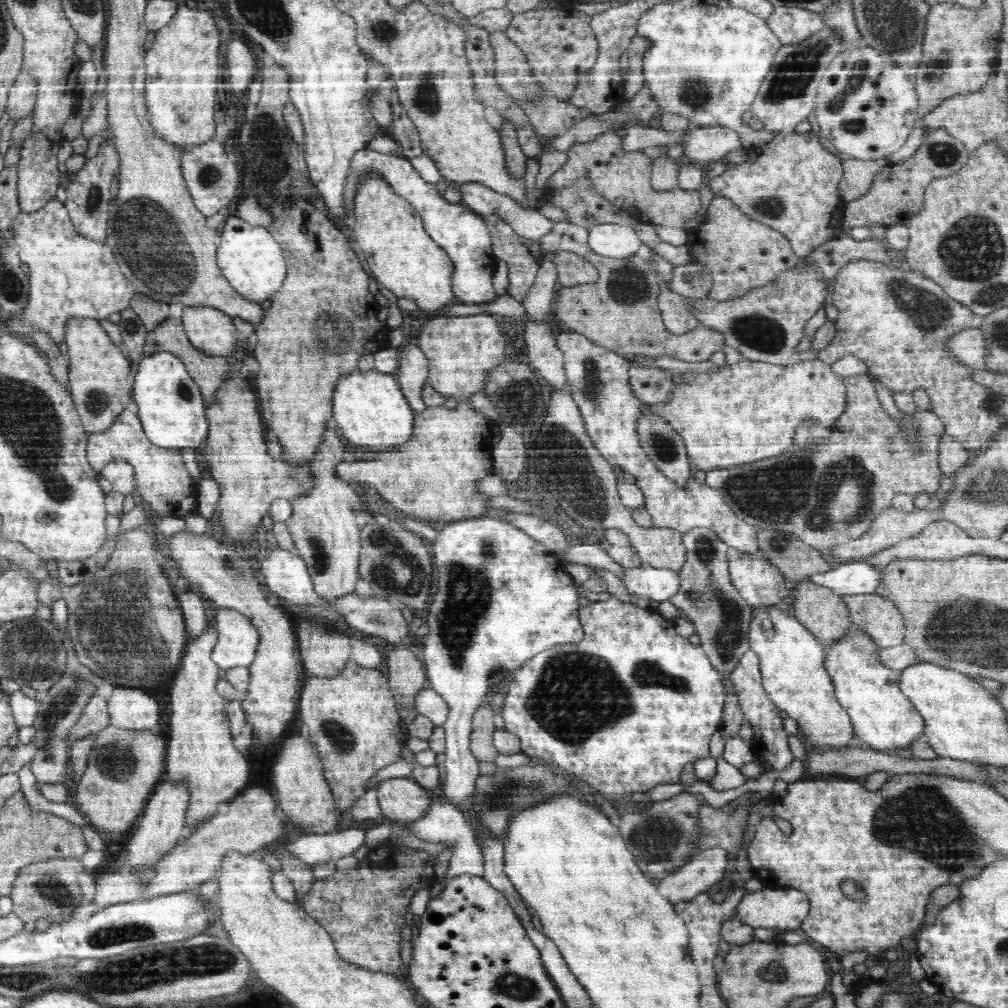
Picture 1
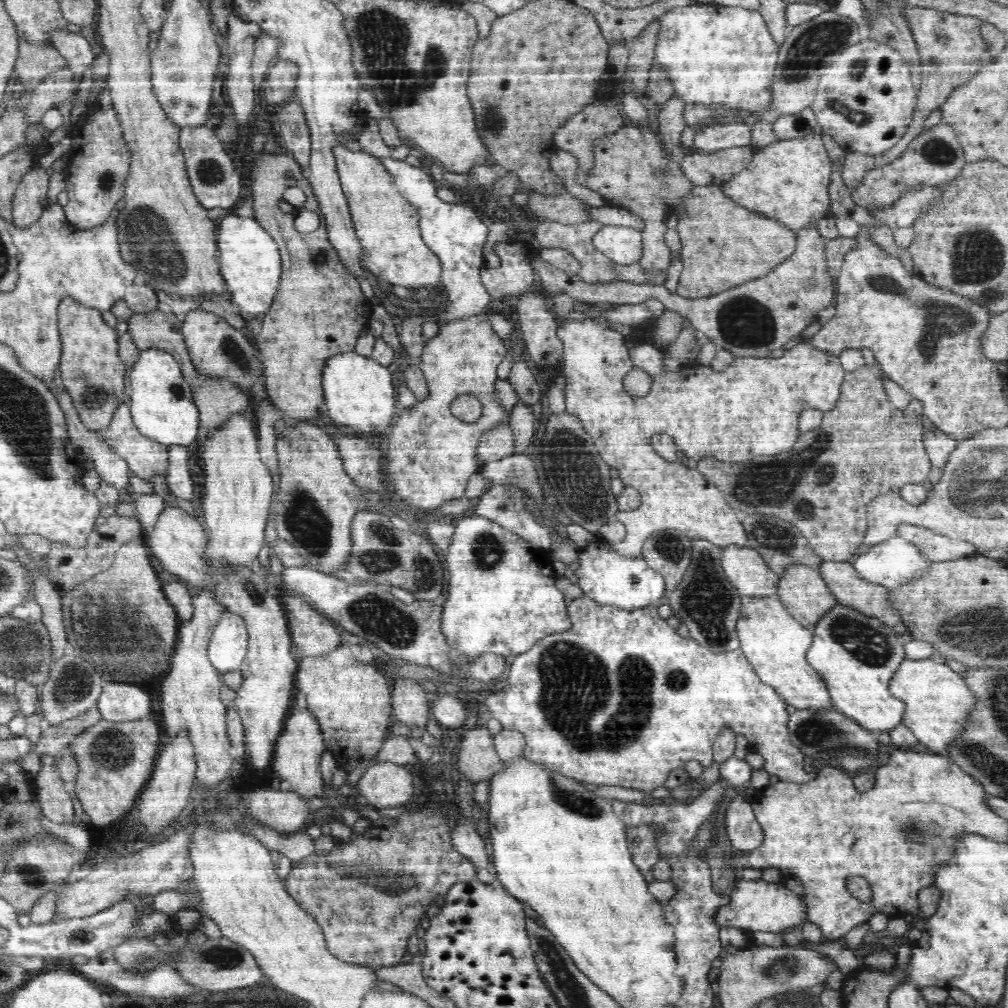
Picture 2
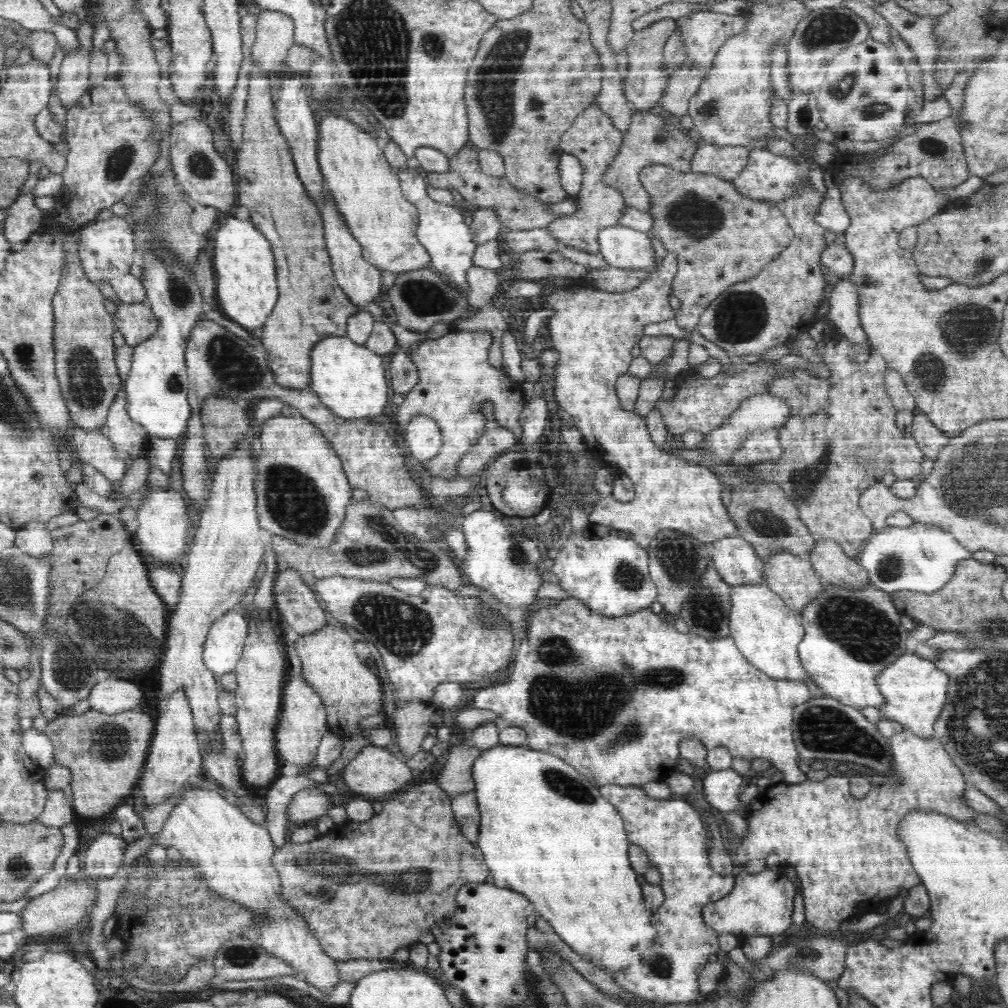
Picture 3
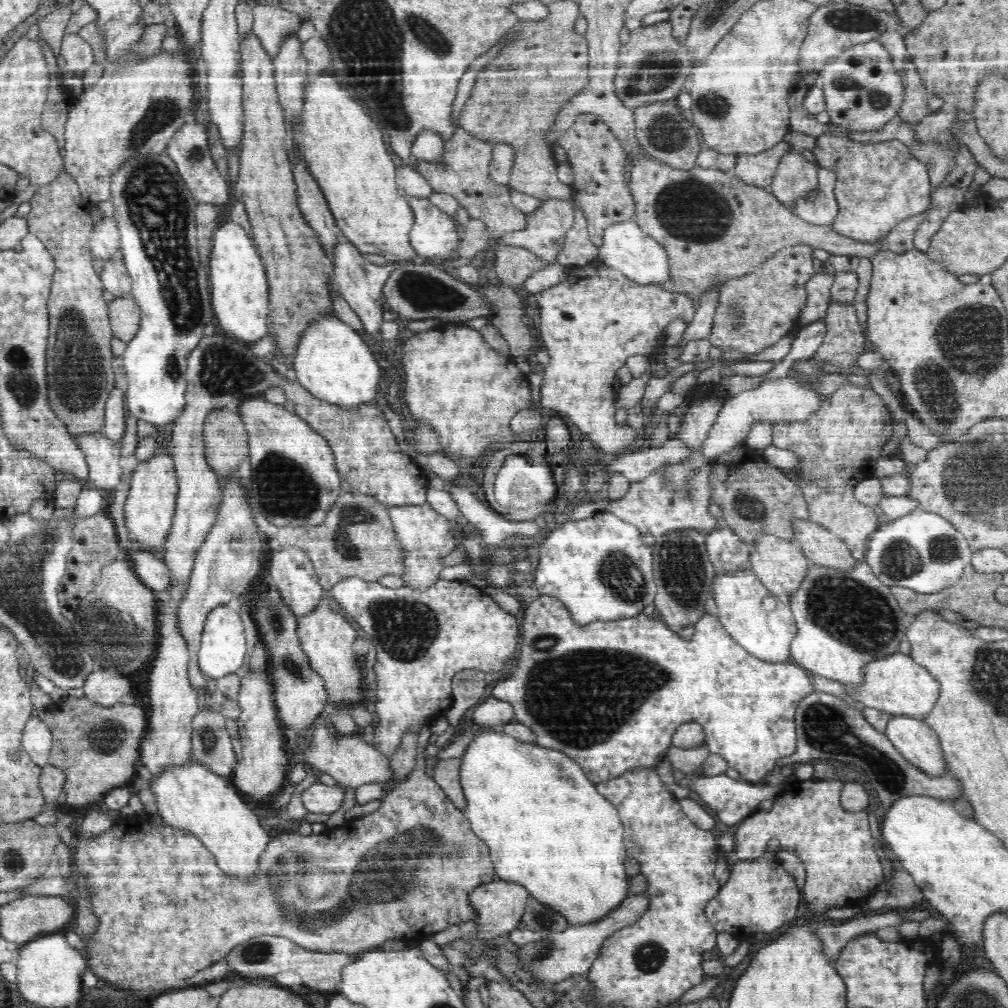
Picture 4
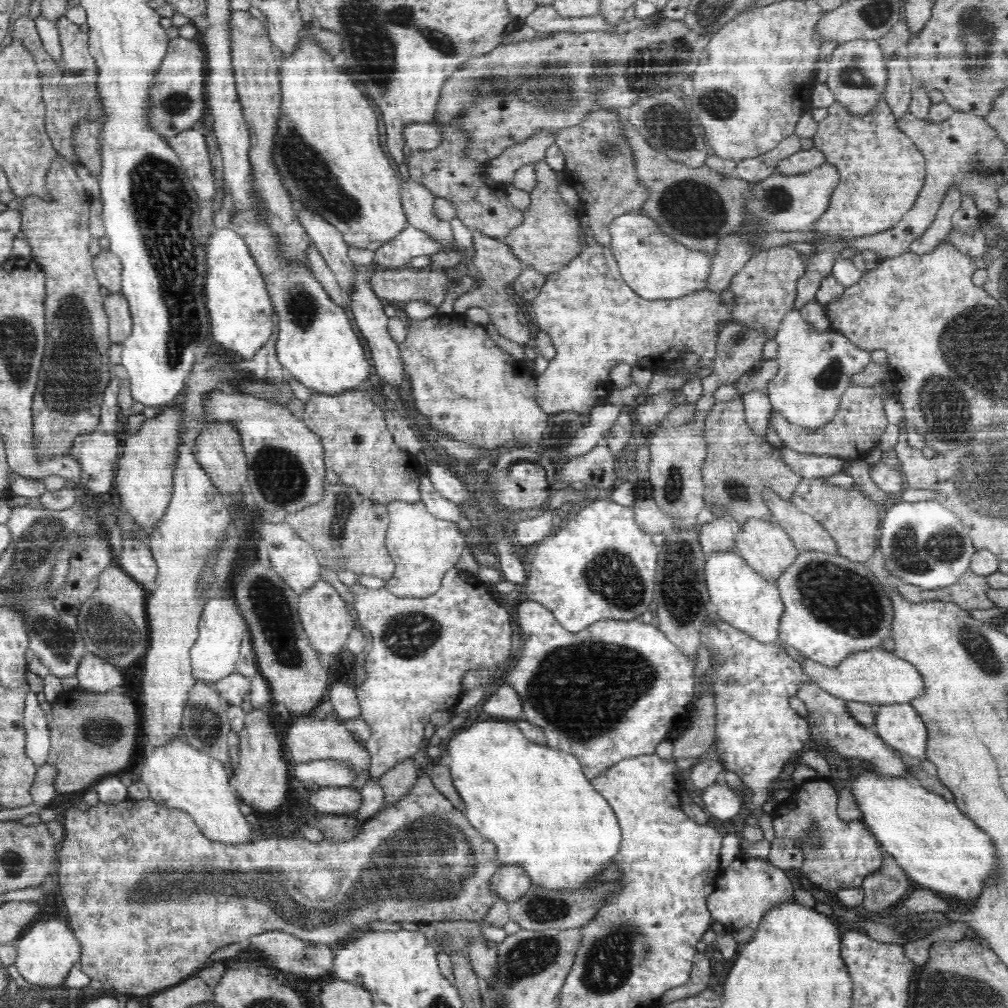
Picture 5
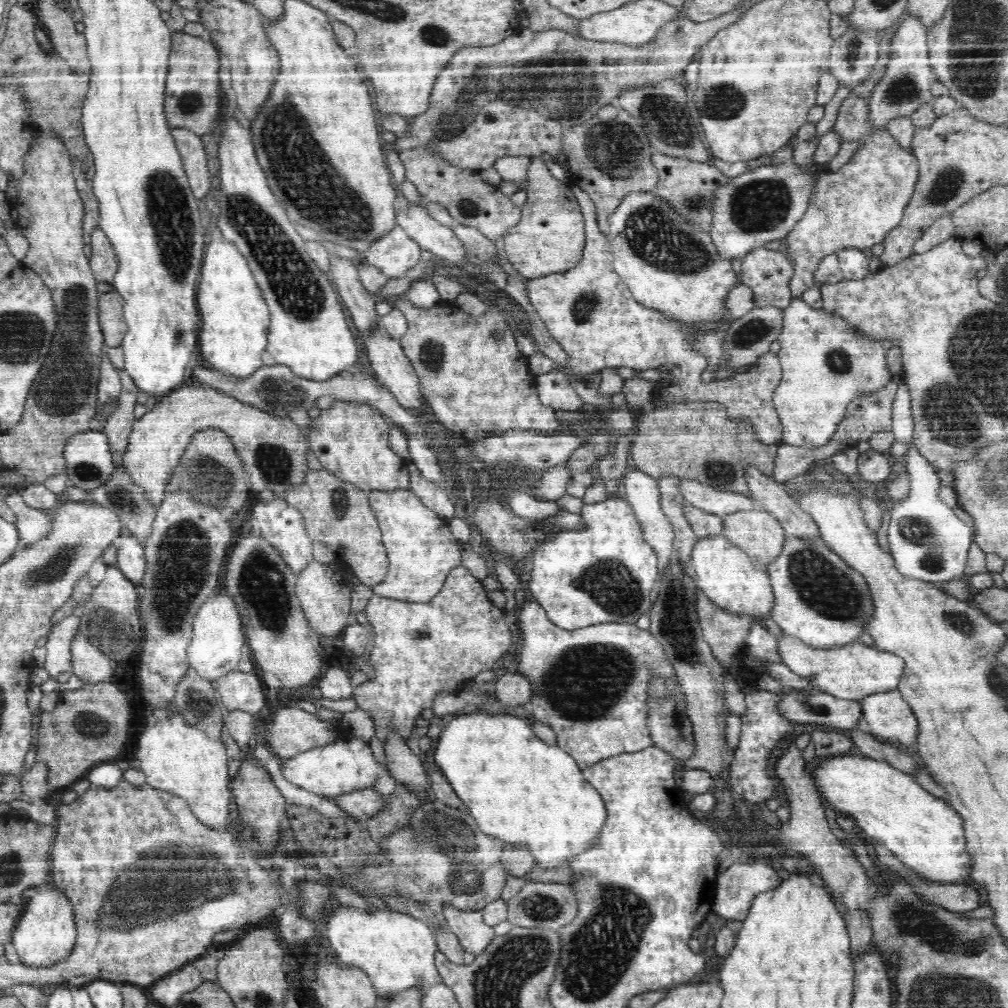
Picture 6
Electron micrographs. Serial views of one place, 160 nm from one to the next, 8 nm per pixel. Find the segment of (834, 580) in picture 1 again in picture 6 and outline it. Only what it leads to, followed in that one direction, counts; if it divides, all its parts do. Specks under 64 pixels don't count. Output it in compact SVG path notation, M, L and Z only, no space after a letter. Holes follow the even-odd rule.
M895 376L892 380L896 383L897 395L892 404L891 431L896 441L905 442L909 446L903 460L910 476L911 490L904 500L888 506L892 516L888 527L889 552L891 557L894 557L898 572L904 577L934 584L953 581L965 576L967 557L974 542L972 526L964 523L953 509L941 500L940 478L912 440L913 416L906 381L900 376Z

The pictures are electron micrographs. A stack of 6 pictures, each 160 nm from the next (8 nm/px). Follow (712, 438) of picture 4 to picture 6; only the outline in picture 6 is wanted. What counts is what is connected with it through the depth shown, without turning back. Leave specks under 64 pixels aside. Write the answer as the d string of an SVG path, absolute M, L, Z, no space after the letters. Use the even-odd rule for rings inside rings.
M793 297L783 310L778 341L782 376L774 390L773 403L782 421L780 443L784 445L804 449L824 446L856 396L872 394L895 377L888 369L887 350L881 342L854 329L840 315L812 308L798 297Z

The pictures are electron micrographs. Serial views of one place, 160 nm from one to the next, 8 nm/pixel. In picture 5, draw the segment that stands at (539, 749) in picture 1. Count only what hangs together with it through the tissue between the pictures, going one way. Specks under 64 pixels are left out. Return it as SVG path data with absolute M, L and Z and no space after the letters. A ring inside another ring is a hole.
M524 600L516 606L516 611L518 612L516 623L521 628L524 644L522 644L522 656L513 670L503 678L504 683L510 685L510 688L514 689L514 692L518 693L518 697L524 702L524 720L543 730L547 736L545 744L550 748L578 758L586 778L597 777L600 773L606 772L620 761L625 761L628 758L654 754L656 746L663 739L673 739L677 735L677 731L680 729L678 716L686 714L684 710L690 710L688 706L692 702L692 694L696 692L696 676L694 676L694 664L696 662L694 662L692 655L686 655L685 651L680 650L673 642L670 642L670 639L659 628L652 626L652 624L644 624L640 618L632 621L603 619L580 632L570 632L558 623L552 612L542 606L542 603ZM710 608L708 618L718 620L718 628L710 626L704 628L704 644L710 648L710 654L720 654L720 662L716 662L716 674L714 674L714 706L718 708L718 726L715 726L715 735L718 736L717 753L722 756L727 770L735 772L748 790L747 805L750 813L763 810L770 805L780 804L792 795L795 789L784 789L778 792L775 784L779 780L780 772L788 764L788 760L796 752L804 748L806 741L810 739L810 725L806 718L801 717L790 707L788 698L794 696L800 686L809 684L810 677L802 670L802 667L794 658L786 653L780 644L764 645L754 640L750 635L735 629L732 625L724 623L715 609Z

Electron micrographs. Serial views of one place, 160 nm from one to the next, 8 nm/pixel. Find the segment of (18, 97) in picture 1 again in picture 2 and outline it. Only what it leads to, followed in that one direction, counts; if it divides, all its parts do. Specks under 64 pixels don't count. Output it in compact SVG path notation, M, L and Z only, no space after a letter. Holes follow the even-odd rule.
M19 36L18 58L16 58L16 79L21 81L23 91L33 90L46 76L56 70L68 67L66 59L59 52L45 43L32 45L23 36Z

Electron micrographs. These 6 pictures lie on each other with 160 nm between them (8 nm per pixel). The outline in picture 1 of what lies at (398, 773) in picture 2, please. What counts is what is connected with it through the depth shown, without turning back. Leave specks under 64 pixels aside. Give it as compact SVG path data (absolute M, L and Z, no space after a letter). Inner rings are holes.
M409 777L383 780L378 786L377 798L383 815L390 818L394 825L410 823L424 817L432 803L426 789Z

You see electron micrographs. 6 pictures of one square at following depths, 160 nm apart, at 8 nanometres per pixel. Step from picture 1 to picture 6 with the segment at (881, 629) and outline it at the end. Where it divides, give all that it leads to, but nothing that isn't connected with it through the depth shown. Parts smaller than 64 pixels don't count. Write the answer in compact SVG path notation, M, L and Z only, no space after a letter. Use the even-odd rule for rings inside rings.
M756 468L745 470L745 479L750 488L750 495L762 504L764 511L772 514L785 530L786 538L818 540L821 538L817 524L787 492L785 483L775 482Z

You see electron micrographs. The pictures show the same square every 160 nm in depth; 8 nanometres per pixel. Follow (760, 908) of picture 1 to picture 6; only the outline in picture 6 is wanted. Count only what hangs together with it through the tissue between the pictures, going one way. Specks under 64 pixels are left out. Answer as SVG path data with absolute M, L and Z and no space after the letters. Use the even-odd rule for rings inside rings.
M736 862L720 873L715 880L713 911L725 920L743 921L757 894L774 890L782 882L774 867L766 863Z

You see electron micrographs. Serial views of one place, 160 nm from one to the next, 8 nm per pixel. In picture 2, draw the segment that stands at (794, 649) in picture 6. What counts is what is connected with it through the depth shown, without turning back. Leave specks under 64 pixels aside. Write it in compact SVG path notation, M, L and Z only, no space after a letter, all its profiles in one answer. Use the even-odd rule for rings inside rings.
M905 658L890 679L889 693L906 705L902 724L919 740L922 749L944 755L955 738L969 728L969 712L976 699L959 673L938 658L912 660Z

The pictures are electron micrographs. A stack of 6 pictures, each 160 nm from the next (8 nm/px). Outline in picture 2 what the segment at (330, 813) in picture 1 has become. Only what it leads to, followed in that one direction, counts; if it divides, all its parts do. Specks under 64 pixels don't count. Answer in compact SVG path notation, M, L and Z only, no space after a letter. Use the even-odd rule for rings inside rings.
M297 704L294 705L289 710L289 716L286 717L283 731L277 738L272 766L278 772L278 778L288 780L292 784L289 790L298 793L298 796L302 797L304 801L312 800L322 790L326 792L328 789L320 773L320 762L325 749L324 737L318 721L314 718L314 713L310 712L308 708L300 708Z

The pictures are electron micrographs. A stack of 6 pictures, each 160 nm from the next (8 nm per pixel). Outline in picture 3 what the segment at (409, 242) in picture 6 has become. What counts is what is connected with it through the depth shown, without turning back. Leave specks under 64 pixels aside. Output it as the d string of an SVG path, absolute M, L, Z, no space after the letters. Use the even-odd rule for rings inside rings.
M406 168L406 170L396 170L395 172L400 179L401 191L406 200L409 200L418 209L417 237L431 256L429 268L448 276L452 280L452 284L456 282L460 286L460 293L468 292L470 284L466 283L466 273L473 267L473 256L477 249L477 243L473 238L472 230L464 222L462 212L456 206L448 206L430 198L427 193L430 185L428 178L422 177L414 169Z

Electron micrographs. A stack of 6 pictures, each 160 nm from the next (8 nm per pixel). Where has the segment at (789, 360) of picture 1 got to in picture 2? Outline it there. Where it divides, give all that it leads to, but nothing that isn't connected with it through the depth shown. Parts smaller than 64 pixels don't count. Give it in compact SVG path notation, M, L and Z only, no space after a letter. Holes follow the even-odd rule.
M814 225L809 229L800 229L796 238L794 254L775 266L766 277L704 298L682 298L667 284L587 284L577 275L571 276L544 262L539 253L533 253L528 259L537 274L535 288L541 289L544 294L567 294L587 304L631 305L648 300L660 301L665 310L688 317L690 324L709 337L709 342L717 345L720 350L727 350L735 357L762 358L768 357L772 350L782 348L788 340L801 336L809 322L815 320L821 310L830 306L834 298L836 284L832 282L824 256L826 239Z

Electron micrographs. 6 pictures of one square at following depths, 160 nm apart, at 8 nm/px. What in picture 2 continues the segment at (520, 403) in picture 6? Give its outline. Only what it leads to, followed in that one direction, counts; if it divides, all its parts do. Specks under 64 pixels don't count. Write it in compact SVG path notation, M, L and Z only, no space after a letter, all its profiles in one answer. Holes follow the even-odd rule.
M485 315L468 316L468 318L451 319L450 322L439 322L440 328L437 336L427 340L419 362L427 385L428 394L425 399L418 401L414 406L405 408L396 418L392 431L389 433L390 450L388 450L388 462L386 462L386 470L390 484L394 486L396 494L404 500L408 500L412 507L422 510L434 510L440 508L440 504L444 504L446 500L462 499L468 479L472 474L480 473L480 468L476 462L476 451L478 443L483 432L496 428L500 424L510 424L511 414L506 411L506 407L500 403L498 395L496 395L496 370L498 364L502 362L508 347L496 331L490 326L488 318ZM460 394L474 394L482 406L484 412L480 416L480 420L476 420L474 424L462 422L458 418L454 418L451 412L452 402L460 396Z

